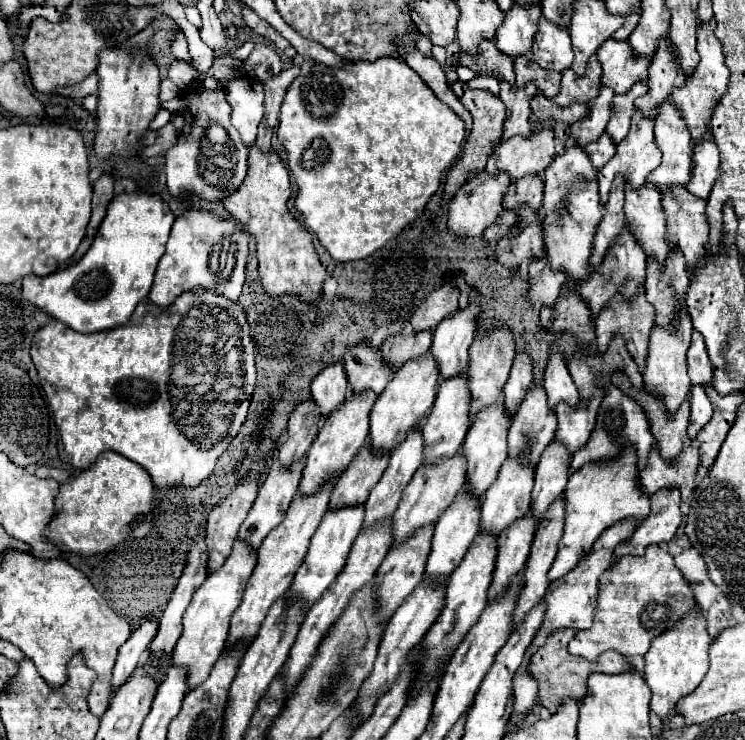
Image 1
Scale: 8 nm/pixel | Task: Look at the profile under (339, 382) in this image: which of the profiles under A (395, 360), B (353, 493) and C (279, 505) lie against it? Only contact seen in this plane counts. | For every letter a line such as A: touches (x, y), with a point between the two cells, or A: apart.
A: apart
B: apart
C: apart

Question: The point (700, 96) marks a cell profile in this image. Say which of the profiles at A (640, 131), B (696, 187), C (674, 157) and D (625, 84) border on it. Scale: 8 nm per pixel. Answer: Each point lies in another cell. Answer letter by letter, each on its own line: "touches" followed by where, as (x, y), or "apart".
A: apart
B: touches (703, 140)
C: touches (682, 121)
D: apart

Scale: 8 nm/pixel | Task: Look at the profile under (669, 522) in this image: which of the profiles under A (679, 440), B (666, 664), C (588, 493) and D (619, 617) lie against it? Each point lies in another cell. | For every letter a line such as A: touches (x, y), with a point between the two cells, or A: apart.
A: apart
B: apart
C: touches (648, 513)
D: touches (640, 553)

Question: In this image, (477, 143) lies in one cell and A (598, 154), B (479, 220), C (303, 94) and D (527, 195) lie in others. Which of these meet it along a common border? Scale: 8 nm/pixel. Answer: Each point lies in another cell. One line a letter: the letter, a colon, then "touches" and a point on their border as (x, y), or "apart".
A: apart
B: touches (463, 186)
C: touches (459, 154)
D: apart

